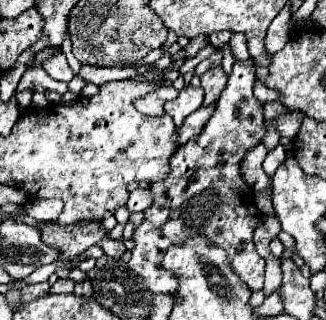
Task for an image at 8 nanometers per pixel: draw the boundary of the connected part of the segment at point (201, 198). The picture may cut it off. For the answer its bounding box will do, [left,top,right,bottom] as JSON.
[128,60,266,296]

